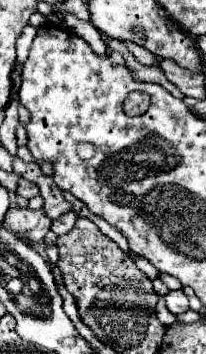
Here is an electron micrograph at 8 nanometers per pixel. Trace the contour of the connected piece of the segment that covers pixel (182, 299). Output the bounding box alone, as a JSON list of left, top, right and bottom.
[166,291,188,315]

